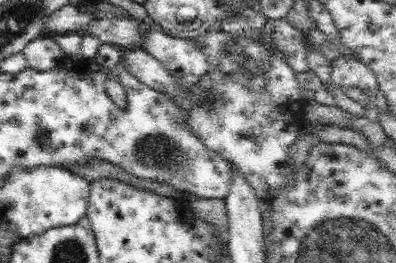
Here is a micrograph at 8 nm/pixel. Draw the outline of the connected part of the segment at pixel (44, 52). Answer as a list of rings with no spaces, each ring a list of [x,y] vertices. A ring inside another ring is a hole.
[[[46,35],[31,40],[22,52],[26,57],[27,65],[39,71],[49,71],[57,65],[57,60],[63,57],[63,51],[56,39]]]

